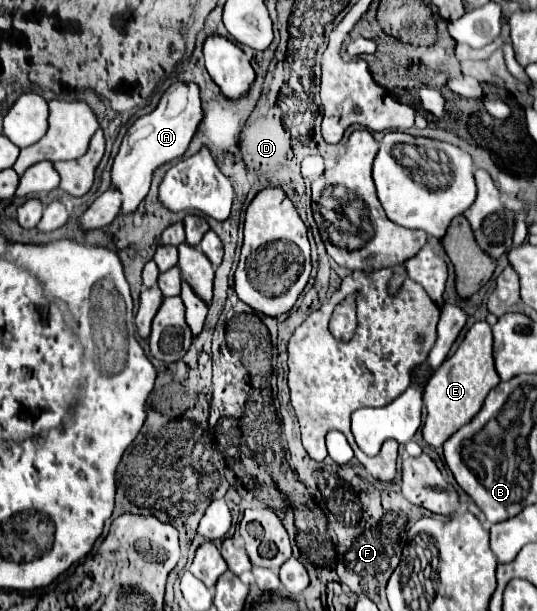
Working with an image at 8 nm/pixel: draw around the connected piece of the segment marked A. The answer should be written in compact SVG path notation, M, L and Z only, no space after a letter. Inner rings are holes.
M176 82L164 92L158 106L150 114L138 118L128 128L112 164L112 186L122 192L122 214L134 212L134 208L138 208L138 204L144 200L144 196L150 190L150 178L158 166L182 158L202 118L204 112L202 112L202 98L198 84Z

